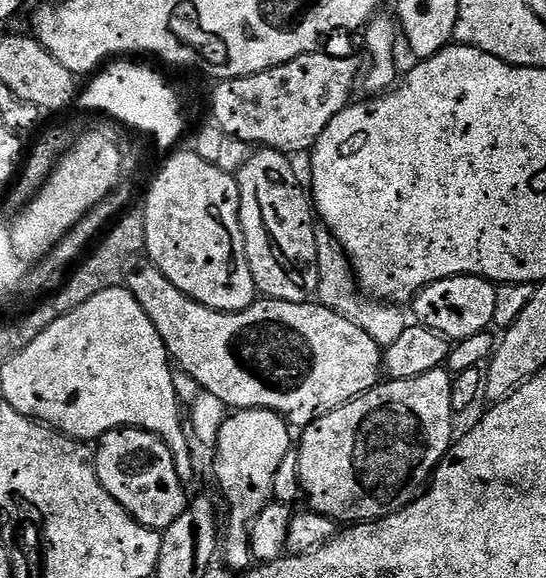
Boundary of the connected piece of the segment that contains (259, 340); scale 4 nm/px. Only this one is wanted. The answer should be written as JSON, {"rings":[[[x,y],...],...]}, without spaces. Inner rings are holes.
{"rings":[[[145,262],[142,268],[137,267],[138,266],[130,267],[129,273],[125,275],[124,287],[128,288],[130,294],[136,298],[139,302],[139,306],[143,306],[143,310],[147,314],[147,318],[151,318],[155,330],[159,330],[159,334],[163,338],[165,349],[169,352],[172,363],[176,365],[180,371],[182,368],[183,371],[190,372],[190,374],[193,375],[194,382],[198,384],[196,387],[200,389],[200,391],[215,394],[215,398],[219,398],[230,410],[262,408],[263,410],[278,412],[281,416],[287,418],[288,423],[292,425],[294,429],[303,430],[311,422],[318,420],[323,414],[327,414],[331,410],[335,410],[339,406],[351,402],[356,396],[361,396],[365,392],[370,392],[373,388],[377,387],[379,381],[382,379],[383,349],[381,345],[376,344],[371,338],[371,334],[367,334],[367,330],[363,330],[354,320],[349,320],[345,316],[340,316],[338,312],[326,308],[325,305],[320,302],[296,304],[295,302],[279,302],[278,300],[261,298],[242,312],[216,312],[207,306],[203,306],[199,302],[195,302],[187,294],[183,294],[183,290],[176,288],[152,262]]]}

